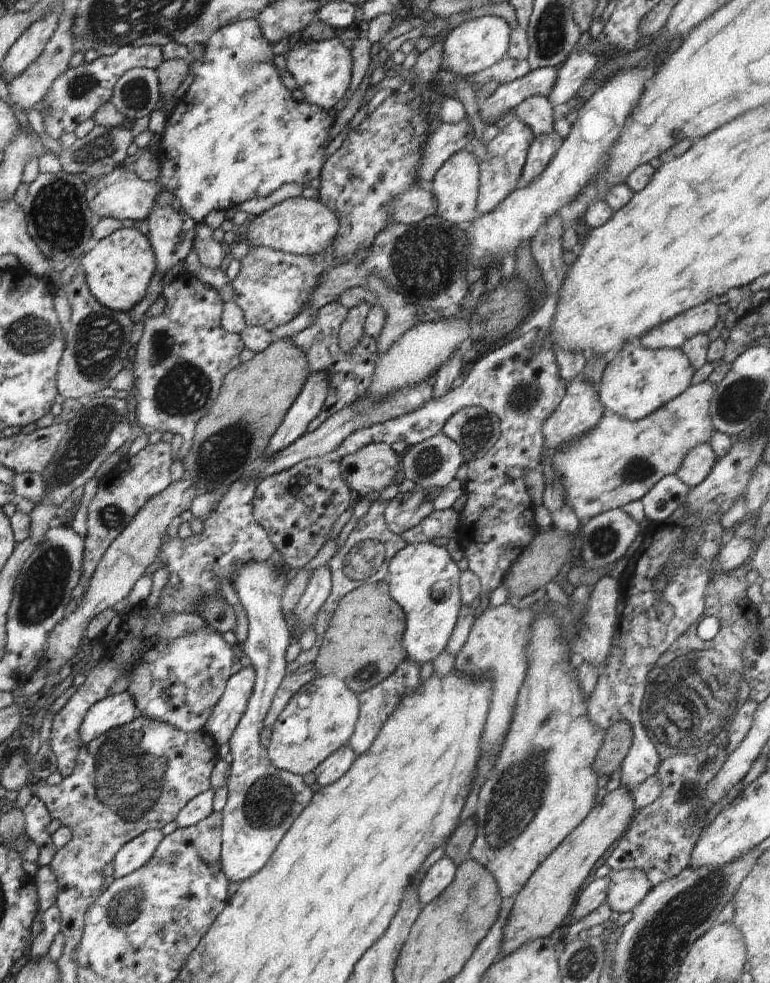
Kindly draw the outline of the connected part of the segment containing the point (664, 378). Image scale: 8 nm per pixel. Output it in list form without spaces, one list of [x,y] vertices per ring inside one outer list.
[[[627,343],[622,351],[608,357],[602,379],[596,386],[596,394],[606,413],[638,421],[682,395],[691,386],[695,372],[679,349],[651,350]]]

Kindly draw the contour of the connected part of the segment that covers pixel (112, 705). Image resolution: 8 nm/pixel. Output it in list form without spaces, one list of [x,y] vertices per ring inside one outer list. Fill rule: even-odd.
[[[128,691],[108,696],[94,704],[82,722],[81,746],[111,729],[122,727],[137,718],[137,707]]]

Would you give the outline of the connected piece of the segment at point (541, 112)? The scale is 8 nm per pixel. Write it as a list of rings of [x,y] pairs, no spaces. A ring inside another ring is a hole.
[[[535,95],[525,99],[516,109],[517,118],[528,125],[536,135],[550,135],[553,129],[553,109],[544,96]]]

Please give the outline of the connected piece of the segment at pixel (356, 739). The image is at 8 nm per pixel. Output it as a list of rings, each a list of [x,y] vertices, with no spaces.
[[[409,659],[404,660],[393,674],[390,674],[383,682],[373,688],[362,692],[357,696],[359,699],[359,718],[352,737],[347,741],[349,748],[357,755],[366,755],[370,746],[379,736],[383,725],[401,704],[401,701],[412,692],[418,691],[433,676],[433,664],[415,664]]]

